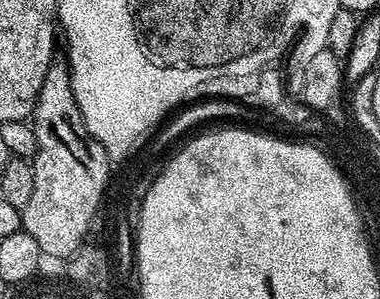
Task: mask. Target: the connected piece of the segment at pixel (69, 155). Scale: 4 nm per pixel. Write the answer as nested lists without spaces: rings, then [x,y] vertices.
[[[55,59],[50,62],[48,67],[48,75],[44,75],[44,87],[40,87],[40,95],[38,102],[34,104],[34,112],[32,114],[32,124],[34,126],[36,147],[38,148],[32,158],[34,166],[34,178],[32,179],[32,199],[28,199],[28,203],[22,208],[22,228],[28,234],[32,235],[32,239],[36,239],[36,243],[40,243],[40,251],[47,257],[60,259],[64,255],[72,255],[76,251],[76,247],[80,247],[86,237],[87,222],[90,213],[93,213],[94,205],[97,204],[99,193],[102,191],[102,184],[111,184],[112,175],[108,171],[109,154],[104,151],[102,144],[95,139],[91,133],[87,131],[84,119],[80,115],[80,107],[76,103],[76,95],[72,91],[72,83],[70,82],[70,67],[65,60]]]

